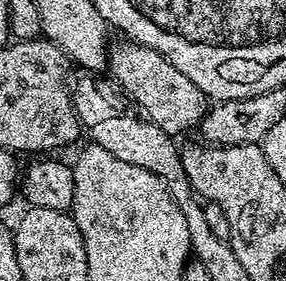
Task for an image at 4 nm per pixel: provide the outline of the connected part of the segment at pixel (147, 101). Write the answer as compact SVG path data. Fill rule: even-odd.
M119 40L110 47L109 50L109 74L119 83L120 89L137 103L139 109L157 124L163 133L172 136L180 136L186 130L193 131L200 125L204 114L209 109L209 99L206 94L202 94L185 76L185 72L177 72L161 52L153 48L143 46L140 42L132 40Z

